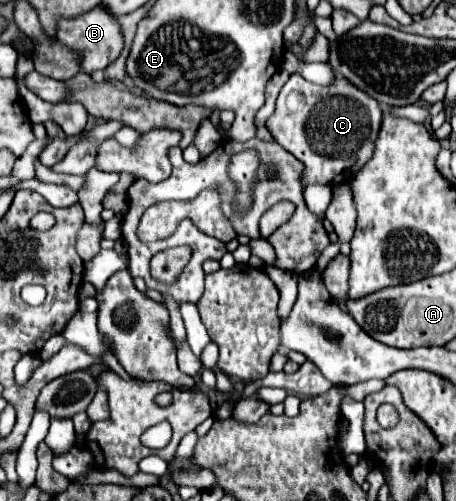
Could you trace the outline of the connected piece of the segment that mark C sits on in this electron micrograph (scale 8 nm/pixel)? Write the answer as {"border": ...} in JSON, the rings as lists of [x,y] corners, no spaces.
{"border":[[[301,75],[289,77],[277,97],[275,113],[267,119],[267,129],[275,141],[305,165],[309,183],[325,185],[351,181],[355,177],[373,153],[379,127],[381,109],[373,97],[345,79],[335,79],[331,87],[321,87],[305,81]]]}

